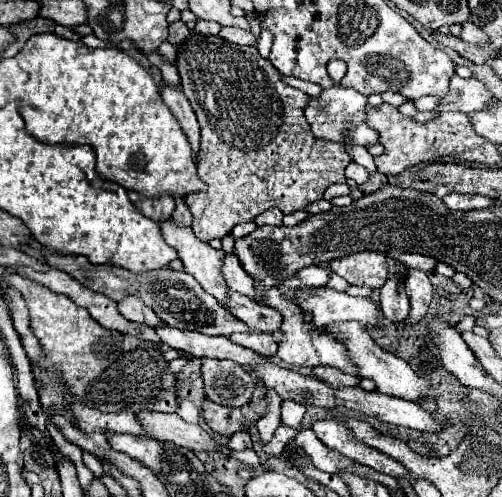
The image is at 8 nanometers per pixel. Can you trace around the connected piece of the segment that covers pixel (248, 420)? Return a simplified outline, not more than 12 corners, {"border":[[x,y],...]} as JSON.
{"border":[[266,397],[244,407],[202,403],[206,425],[222,437],[248,431],[268,409]]}

